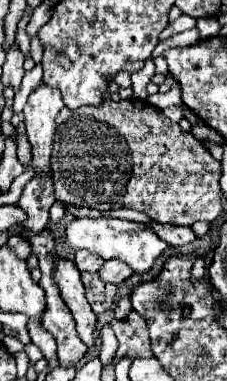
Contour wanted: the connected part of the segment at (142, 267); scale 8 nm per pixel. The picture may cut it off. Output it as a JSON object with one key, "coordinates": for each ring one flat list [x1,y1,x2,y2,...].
{"coordinates":[[73,219,67,229,67,243,73,249,87,249,93,255,99,255,103,259,119,259,127,263,135,273,143,275,149,273,159,259,159,255,165,251,165,241,161,241,151,229,145,229,143,223,123,221,123,219]]}

